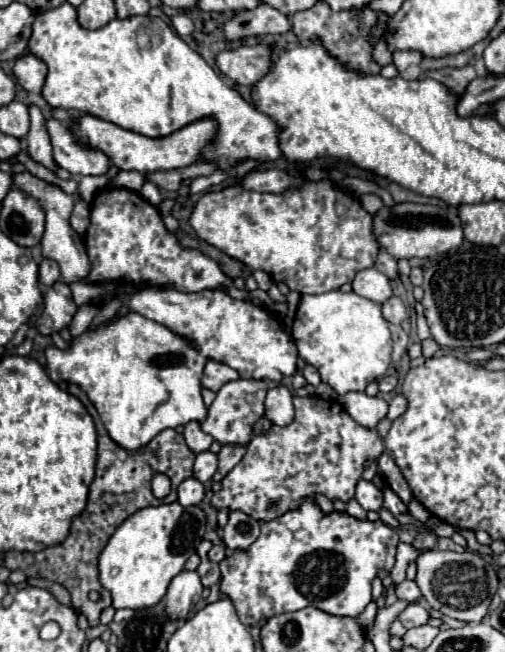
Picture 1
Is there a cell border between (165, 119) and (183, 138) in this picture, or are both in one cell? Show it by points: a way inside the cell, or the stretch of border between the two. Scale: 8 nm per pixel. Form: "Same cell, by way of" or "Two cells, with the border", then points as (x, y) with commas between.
Two cells, with the border (143, 135), (153, 138), (167, 137), (174, 133), (174, 131), (178, 131), (178, 129), (182, 129), (182, 127), (202, 118)

